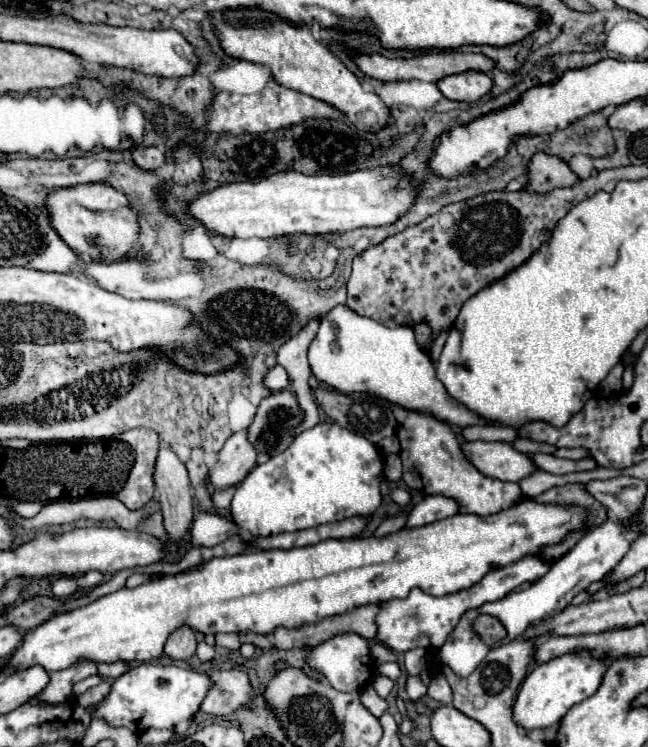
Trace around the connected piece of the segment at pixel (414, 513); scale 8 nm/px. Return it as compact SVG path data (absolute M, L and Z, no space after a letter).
M427 496L419 504L413 506L407 526L409 528L425 526L425 524L431 524L439 518L449 518L457 512L459 512L459 504L455 504L455 500L451 500L447 496Z

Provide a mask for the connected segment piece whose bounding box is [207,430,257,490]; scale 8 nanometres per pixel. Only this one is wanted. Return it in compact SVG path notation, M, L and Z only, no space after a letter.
M235 432L217 454L215 466L209 470L209 482L213 488L229 488L239 484L255 468L257 452L247 440L247 432Z

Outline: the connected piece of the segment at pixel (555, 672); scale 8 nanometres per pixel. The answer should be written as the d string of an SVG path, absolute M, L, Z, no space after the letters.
M571 652L567 656L557 656L555 660L537 664L535 670L523 680L513 714L515 722L525 730L533 728L549 728L563 720L563 716L575 704L593 696L603 682L603 674L607 670L607 660L595 660L591 652Z

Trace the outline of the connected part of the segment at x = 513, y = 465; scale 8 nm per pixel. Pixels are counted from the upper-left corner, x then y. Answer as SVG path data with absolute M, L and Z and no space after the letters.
M465 442L461 448L479 472L497 480L519 482L537 470L529 454L515 450L507 442Z

